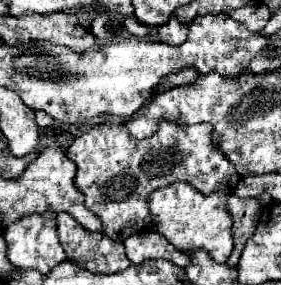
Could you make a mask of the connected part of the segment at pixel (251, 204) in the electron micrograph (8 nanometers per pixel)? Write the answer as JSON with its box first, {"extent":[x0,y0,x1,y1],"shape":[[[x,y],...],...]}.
{"extent":[226,194,262,268],"shape":[[[228,194],[226,198],[226,208],[230,212],[230,216],[234,218],[234,226],[232,226],[232,238],[234,238],[234,250],[228,258],[226,264],[230,264],[230,268],[236,268],[240,252],[246,244],[246,240],[254,234],[262,206],[256,198],[240,198],[236,194]]]}

